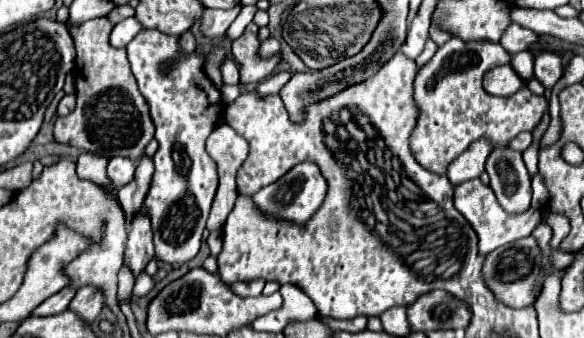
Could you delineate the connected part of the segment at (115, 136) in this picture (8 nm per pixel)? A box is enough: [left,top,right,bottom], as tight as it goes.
[53,17,153,161]

